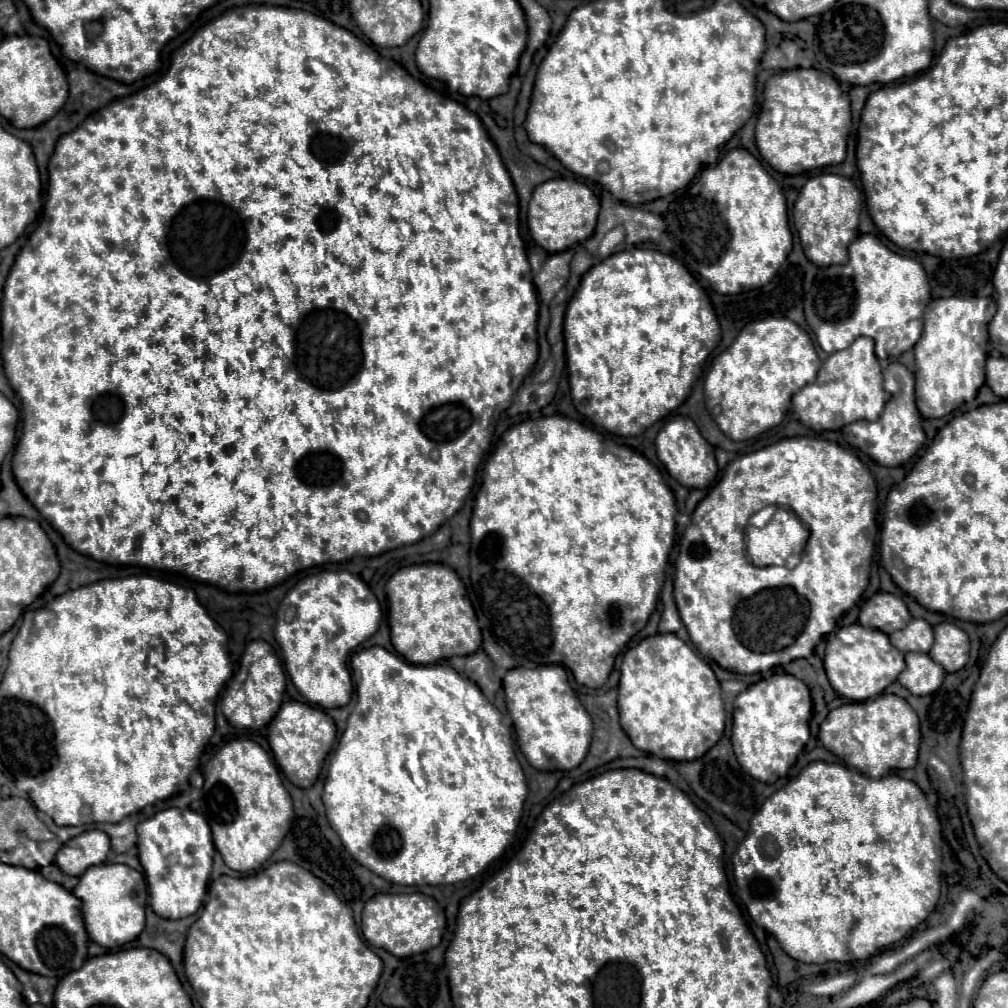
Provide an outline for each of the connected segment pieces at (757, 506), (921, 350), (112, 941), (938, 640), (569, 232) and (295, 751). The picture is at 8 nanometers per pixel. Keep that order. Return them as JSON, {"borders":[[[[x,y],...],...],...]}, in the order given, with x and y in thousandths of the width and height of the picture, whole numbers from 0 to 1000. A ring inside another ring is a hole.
{"borders":[[[[778,435],[766,442],[760,442],[752,448],[746,448],[746,450],[740,450],[736,454],[730,454],[728,458],[724,458],[714,474],[714,478],[704,486],[704,490],[690,502],[688,510],[687,510],[687,518],[685,522],[681,524],[677,536],[675,536],[675,550],[673,550],[673,556],[671,556],[671,569],[669,569],[669,593],[671,593],[671,601],[673,601],[673,607],[675,607],[675,613],[685,629],[685,637],[692,643],[692,647],[702,653],[702,655],[708,655],[710,659],[714,659],[718,665],[724,665],[724,667],[732,667],[732,669],[750,669],[750,667],[760,667],[768,661],[778,661],[790,653],[802,653],[808,645],[808,641],[813,637],[815,631],[823,629],[827,623],[829,623],[829,617],[833,615],[833,611],[837,607],[841,607],[855,591],[855,587],[859,585],[861,581],[861,569],[863,569],[863,558],[865,558],[865,552],[868,545],[868,535],[871,529],[872,523],[869,519],[869,510],[871,507],[870,502],[870,485],[869,478],[863,470],[863,466],[851,456],[851,452],[847,452],[843,446],[827,440],[827,438],[821,438],[821,437],[815,437],[815,435]],[[762,500],[772,500],[772,502],[780,502],[780,504],[786,504],[792,514],[804,524],[804,534],[802,534],[802,540],[800,540],[800,548],[796,552],[796,558],[788,563],[788,565],[782,565],[782,563],[770,563],[770,562],[758,562],[758,563],[752,563],[748,560],[744,560],[740,556],[740,548],[738,548],[738,522],[742,520],[742,514],[756,506],[758,502]]],[[[942,294],[929,296],[921,302],[917,310],[917,327],[906,345],[909,351],[908,397],[917,415],[935,415],[942,411],[956,399],[968,395],[972,383],[976,381],[976,359],[980,347],[980,319],[988,310],[988,300],[984,296],[969,294]]],[[[97,857],[87,861],[71,883],[81,895],[81,909],[89,933],[103,940],[119,940],[143,923],[143,897],[147,891],[143,869],[125,857]]],[[[935,617],[927,621],[927,641],[921,647],[923,653],[938,667],[950,667],[960,657],[962,637],[960,629],[944,617]]],[[[560,177],[544,179],[536,183],[528,192],[524,204],[524,228],[532,238],[532,242],[536,242],[540,248],[558,250],[587,234],[593,218],[593,208],[595,200],[581,183]]],[[[294,694],[282,696],[278,700],[278,706],[266,718],[266,736],[272,754],[282,766],[282,770],[296,782],[308,782],[313,776],[319,756],[331,738],[331,732],[333,732],[331,714],[321,704]]]]}

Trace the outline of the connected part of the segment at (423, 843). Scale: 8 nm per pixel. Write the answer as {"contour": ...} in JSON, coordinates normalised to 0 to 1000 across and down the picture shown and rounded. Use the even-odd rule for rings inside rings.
{"contour":[[[369,641],[369,643],[349,649],[347,661],[349,661],[351,677],[353,677],[355,698],[349,704],[349,708],[345,710],[345,720],[331,744],[331,750],[329,750],[327,762],[325,762],[325,770],[323,770],[319,796],[323,800],[323,810],[325,810],[327,819],[335,825],[341,841],[347,845],[347,849],[351,853],[355,853],[359,859],[363,859],[371,867],[375,867],[391,877],[435,879],[435,877],[458,875],[458,873],[464,873],[464,871],[476,867],[488,853],[492,853],[506,839],[508,829],[514,819],[514,813],[518,810],[518,800],[520,800],[522,786],[524,786],[518,760],[510,748],[506,722],[498,716],[498,708],[482,694],[482,690],[476,687],[476,683],[468,675],[458,673],[444,659],[413,661],[413,659],[407,659],[401,653],[385,647],[379,641]]]}

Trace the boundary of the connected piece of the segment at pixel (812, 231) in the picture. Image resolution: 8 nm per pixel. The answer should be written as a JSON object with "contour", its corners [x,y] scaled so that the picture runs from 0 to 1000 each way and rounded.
{"contour":[[[833,173],[806,175],[794,188],[794,194],[786,208],[788,224],[794,232],[798,252],[810,264],[839,262],[841,242],[851,234],[851,218],[855,192],[843,177]]]}

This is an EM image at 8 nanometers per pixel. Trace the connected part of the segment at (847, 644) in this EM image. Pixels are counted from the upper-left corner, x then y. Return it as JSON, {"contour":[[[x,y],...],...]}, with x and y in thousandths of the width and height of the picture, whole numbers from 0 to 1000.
{"contour":[[[843,619],[823,629],[817,651],[817,663],[825,683],[833,690],[847,696],[857,696],[861,692],[869,692],[871,688],[875,688],[877,683],[891,673],[891,669],[899,663],[899,659],[897,649],[883,639],[877,627],[857,623],[853,619]]]}

